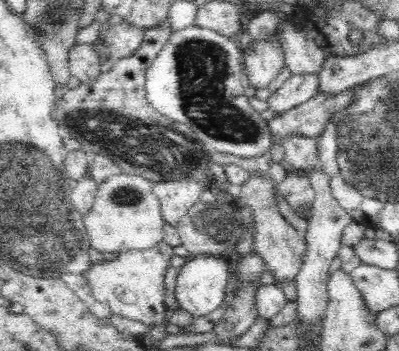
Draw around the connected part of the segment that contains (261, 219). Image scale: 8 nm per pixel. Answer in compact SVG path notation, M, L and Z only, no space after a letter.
M251 173L251 180L243 186L237 187L236 195L241 197L240 204L250 208L254 212L254 224L256 226L256 237L254 238L254 252L266 263L266 270L275 279L274 284L283 288L285 282L293 282L302 267L306 253L306 242L303 233L291 227L279 213L273 187L273 179L267 181Z

